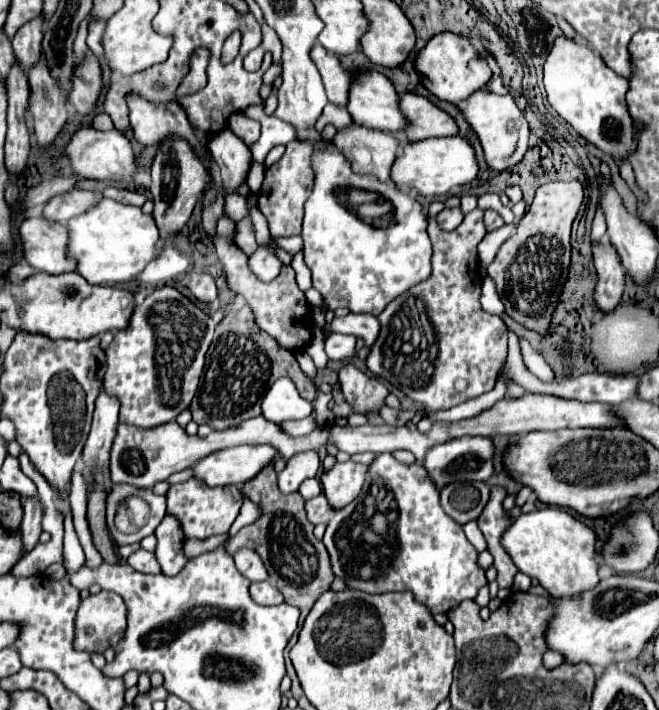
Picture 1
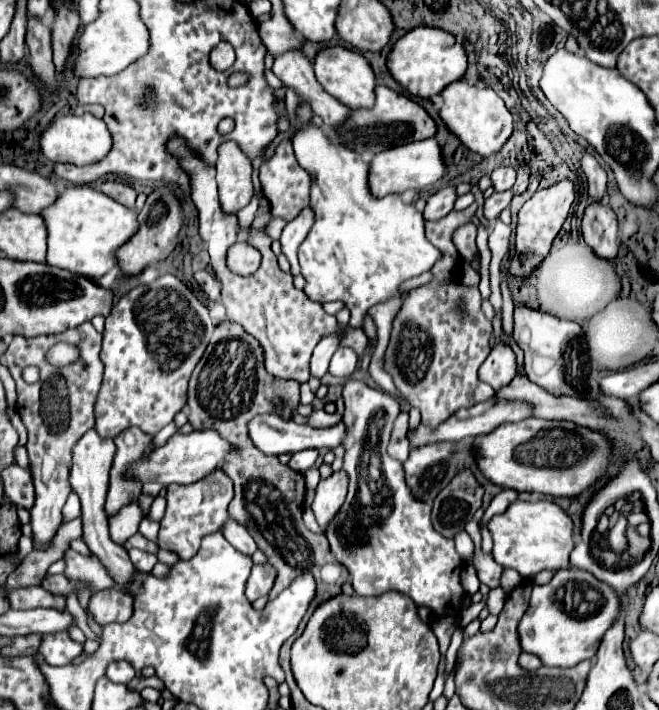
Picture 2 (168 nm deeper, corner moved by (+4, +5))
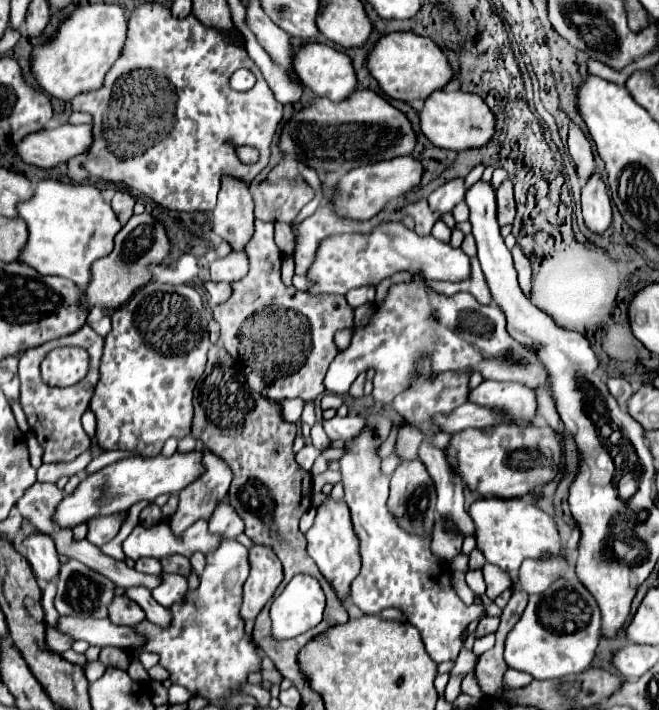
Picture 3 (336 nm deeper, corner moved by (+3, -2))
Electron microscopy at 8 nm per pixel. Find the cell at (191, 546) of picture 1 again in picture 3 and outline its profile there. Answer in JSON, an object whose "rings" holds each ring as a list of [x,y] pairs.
{"rings":[[[119,512],[119,514],[111,514],[111,516],[99,516],[99,518],[91,518],[91,522],[87,522],[87,526],[89,526],[87,540],[93,542],[95,546],[103,546],[103,544],[107,544],[111,538],[117,536],[117,532],[121,530],[121,524],[123,524],[125,518],[127,518],[127,512]]]}

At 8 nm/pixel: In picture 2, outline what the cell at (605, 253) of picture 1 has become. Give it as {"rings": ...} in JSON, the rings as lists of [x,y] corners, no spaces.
{"rings":[[[608,199],[590,201],[584,209],[582,237],[598,257],[616,259],[618,255],[618,219]]]}

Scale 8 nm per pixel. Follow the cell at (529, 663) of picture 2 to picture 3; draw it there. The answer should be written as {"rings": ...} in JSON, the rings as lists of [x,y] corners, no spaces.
{"rings":[[[509,668],[505,672],[505,688],[521,688],[521,686],[527,686],[531,680],[533,680],[531,674],[515,670],[515,668]]]}

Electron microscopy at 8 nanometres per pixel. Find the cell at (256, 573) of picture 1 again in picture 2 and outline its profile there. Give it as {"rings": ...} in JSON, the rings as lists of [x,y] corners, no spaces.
{"rings":[[[228,519],[224,525],[222,525],[222,531],[220,531],[226,541],[230,541],[238,551],[246,553],[246,555],[252,555],[258,547],[254,543],[254,539],[250,537],[250,533],[246,531],[246,527],[242,527],[240,523],[236,523],[234,519]]]}

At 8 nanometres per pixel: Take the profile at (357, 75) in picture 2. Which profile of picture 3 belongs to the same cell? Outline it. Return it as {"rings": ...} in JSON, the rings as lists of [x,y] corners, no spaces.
{"rings":[[[319,42],[305,44],[303,48],[295,50],[293,66],[295,66],[295,72],[297,72],[299,80],[303,82],[303,86],[307,86],[319,98],[329,98],[333,102],[341,102],[341,100],[347,100],[357,90],[357,76],[355,76],[351,58],[345,52],[335,50],[331,46],[325,46]]]}

